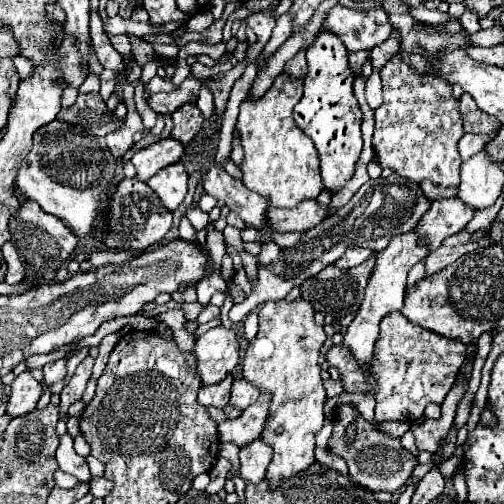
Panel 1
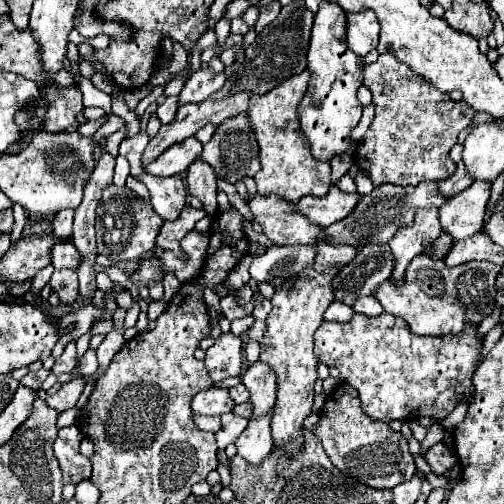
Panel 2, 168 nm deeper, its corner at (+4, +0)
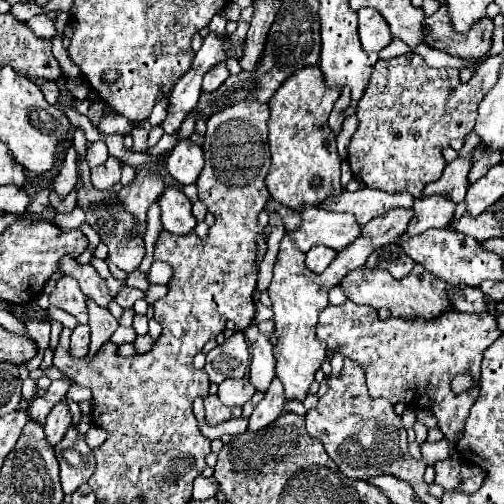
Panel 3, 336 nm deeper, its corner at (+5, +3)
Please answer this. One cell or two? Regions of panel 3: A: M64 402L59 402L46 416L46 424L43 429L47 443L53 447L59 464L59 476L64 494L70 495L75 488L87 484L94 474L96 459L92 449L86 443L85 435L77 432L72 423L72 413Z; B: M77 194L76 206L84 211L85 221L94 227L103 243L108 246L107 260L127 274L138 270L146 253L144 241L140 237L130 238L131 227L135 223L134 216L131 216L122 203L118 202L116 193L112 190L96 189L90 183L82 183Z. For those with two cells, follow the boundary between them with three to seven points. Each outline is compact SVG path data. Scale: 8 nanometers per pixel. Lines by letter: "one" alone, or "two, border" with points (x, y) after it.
A: two, border (73, 425), (64, 436), (53, 447)
B: one

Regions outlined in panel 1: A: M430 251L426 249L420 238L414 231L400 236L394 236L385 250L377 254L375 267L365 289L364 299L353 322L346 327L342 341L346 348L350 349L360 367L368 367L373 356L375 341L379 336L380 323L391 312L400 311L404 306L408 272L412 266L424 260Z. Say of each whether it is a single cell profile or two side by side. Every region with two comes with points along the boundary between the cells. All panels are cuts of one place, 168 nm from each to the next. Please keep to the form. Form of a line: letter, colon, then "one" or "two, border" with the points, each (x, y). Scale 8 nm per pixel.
A: one

